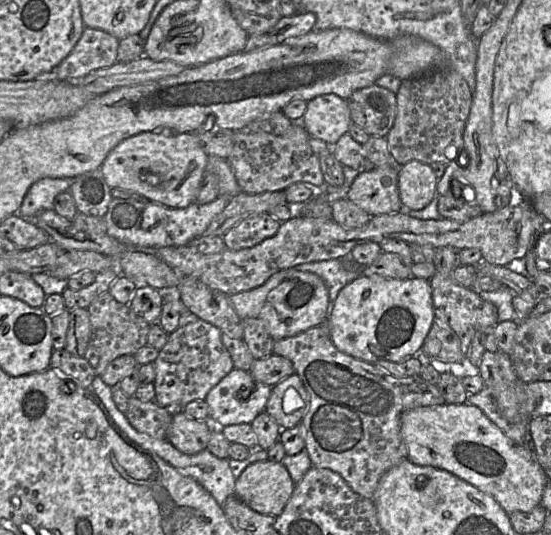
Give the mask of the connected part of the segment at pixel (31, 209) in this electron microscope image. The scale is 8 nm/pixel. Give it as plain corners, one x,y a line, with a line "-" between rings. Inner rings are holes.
43,178
34,183
27,191
18,215
25,219
33,219
43,210
54,210
55,197
68,191
73,179

